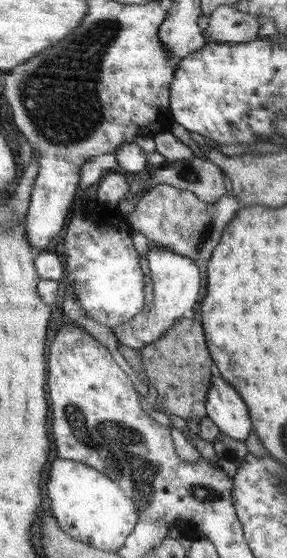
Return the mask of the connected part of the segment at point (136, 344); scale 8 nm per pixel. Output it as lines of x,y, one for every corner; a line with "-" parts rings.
148,242
149,248
146,258
149,261
149,272
153,282
154,299
151,306
145,307
141,314
134,316
130,322
115,326
113,333
119,338
119,343
137,351
147,347
161,339
161,336
173,327
173,324
181,318
197,318
195,306
197,296
201,290
201,272
195,260
175,254
169,248
155,246

